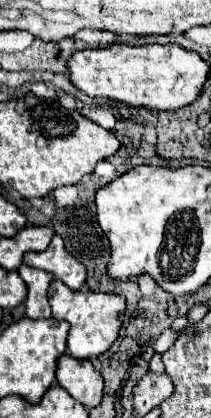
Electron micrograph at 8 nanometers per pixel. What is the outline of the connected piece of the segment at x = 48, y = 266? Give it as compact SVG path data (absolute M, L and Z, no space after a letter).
M55 235L51 239L49 249L45 249L41 253L25 253L23 261L27 265L33 265L33 267L53 273L55 279L61 279L67 287L71 287L75 291L85 285L87 271L79 261L75 261L73 255L67 253L61 235Z

